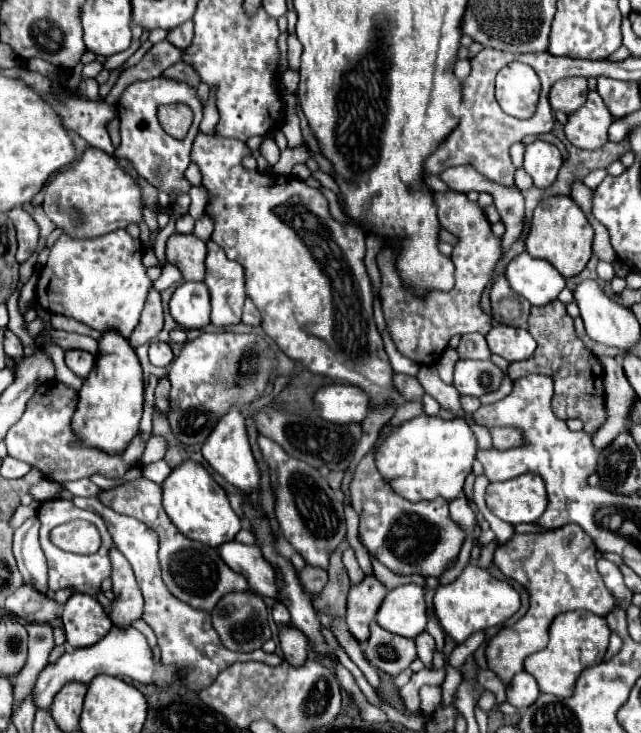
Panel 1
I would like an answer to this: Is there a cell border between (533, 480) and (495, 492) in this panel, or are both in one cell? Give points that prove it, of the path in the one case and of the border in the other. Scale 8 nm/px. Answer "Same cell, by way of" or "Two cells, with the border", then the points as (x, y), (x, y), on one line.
Same cell, by way of (517, 494)

